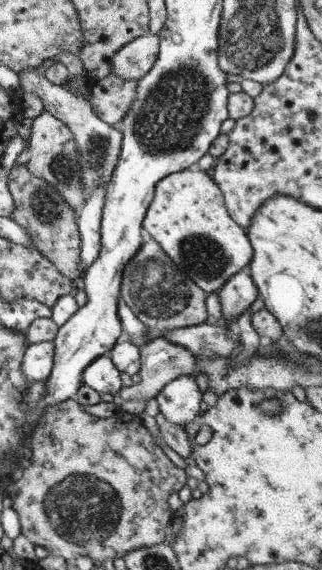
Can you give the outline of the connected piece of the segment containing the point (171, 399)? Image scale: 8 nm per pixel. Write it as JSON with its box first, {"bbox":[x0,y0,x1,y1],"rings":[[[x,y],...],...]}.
{"bbox":[155,375,201,426],"rings":[[[181,375],[169,381],[155,396],[159,413],[169,422],[182,426],[198,413],[201,393],[193,375]]]}

